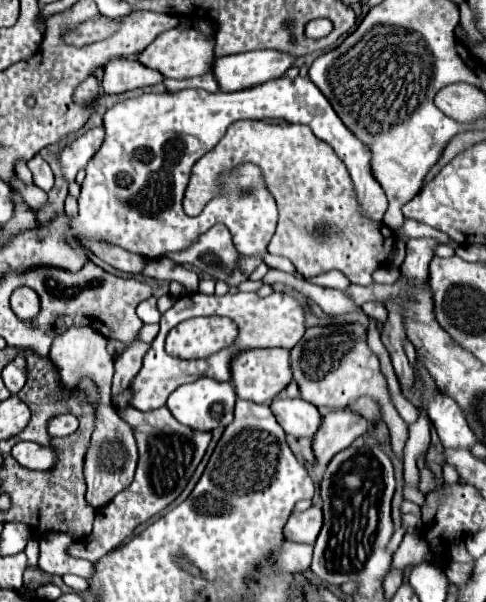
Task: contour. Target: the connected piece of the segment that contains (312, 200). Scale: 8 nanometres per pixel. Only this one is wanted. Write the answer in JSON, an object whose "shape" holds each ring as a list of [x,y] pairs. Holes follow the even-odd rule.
{"shape":[[[254,119],[232,123],[218,145],[194,165],[184,195],[186,215],[198,215],[216,195],[220,173],[242,163],[258,163],[262,167],[264,181],[278,205],[278,227],[268,245],[268,253],[288,257],[304,279],[336,269],[342,271],[350,283],[374,283],[372,271],[386,265],[396,237],[382,223],[360,215],[344,163],[328,143],[314,137],[308,125],[274,125]],[[318,225],[330,227],[330,235],[318,235]]]}

